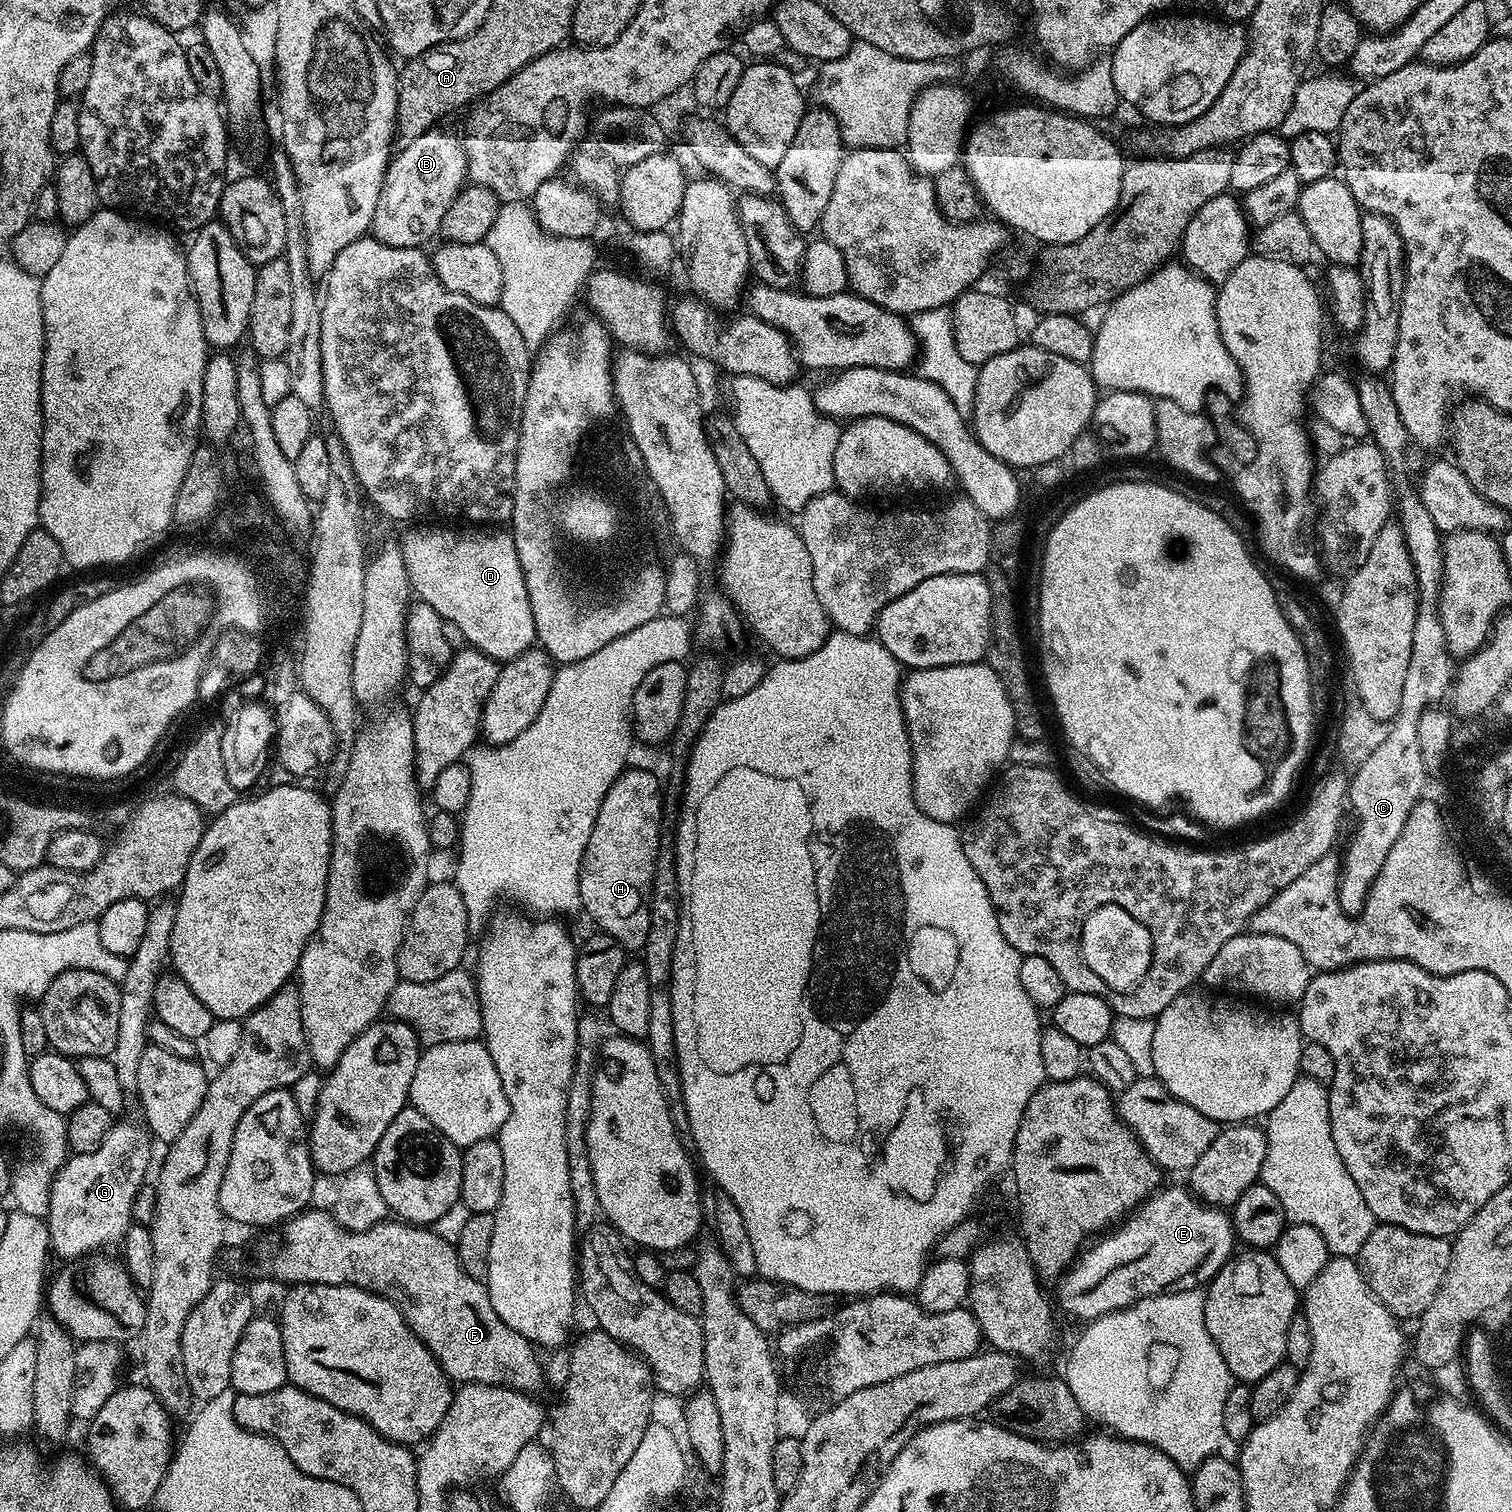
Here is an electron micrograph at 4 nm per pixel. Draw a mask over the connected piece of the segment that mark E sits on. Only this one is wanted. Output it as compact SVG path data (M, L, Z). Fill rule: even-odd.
M1164 1186L1149 1196L1119 1227L1100 1239L1079 1253L1078 1259L1058 1282L1061 1310L1077 1316L1078 1319L1084 1320L1083 1322L1091 1322L1100 1316L1109 1316L1111 1312L1121 1312L1123 1308L1137 1304L1145 1296L1159 1296L1161 1292L1179 1285L1176 1283L1183 1276L1190 1275L1219 1244L1233 1243L1234 1233L1227 1211L1197 1200L1187 1187Z

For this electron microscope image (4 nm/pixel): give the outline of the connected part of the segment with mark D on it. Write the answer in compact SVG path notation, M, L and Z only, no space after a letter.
M416 528L402 539L404 561L408 571L411 591L434 610L449 625L452 624L465 636L471 647L485 652L491 660L507 662L537 643L534 614L530 610L530 598L526 594L526 582L522 566L518 562L518 550L508 530L472 530L459 532L456 528Z

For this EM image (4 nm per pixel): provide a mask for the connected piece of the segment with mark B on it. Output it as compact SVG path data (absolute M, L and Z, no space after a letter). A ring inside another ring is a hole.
M423 132L417 140L409 140L404 149L393 155L384 185L378 194L371 235L391 248L420 248L439 233L442 218L450 210L450 202L468 180L468 153L465 145L448 132Z

